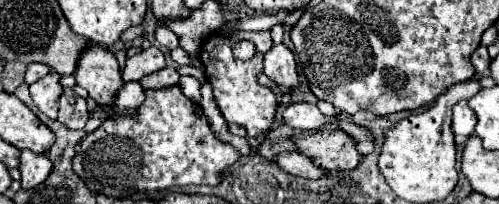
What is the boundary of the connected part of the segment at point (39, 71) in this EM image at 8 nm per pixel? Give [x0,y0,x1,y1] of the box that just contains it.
[24,63,50,85]

